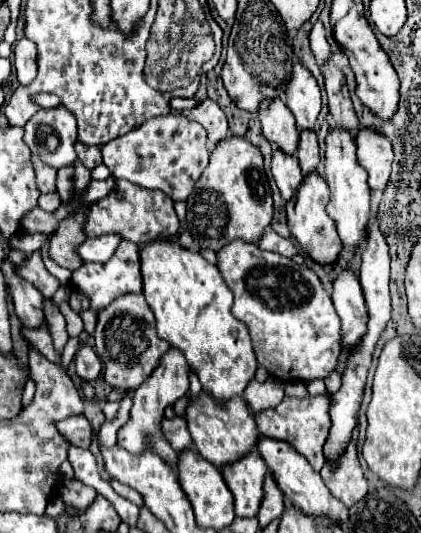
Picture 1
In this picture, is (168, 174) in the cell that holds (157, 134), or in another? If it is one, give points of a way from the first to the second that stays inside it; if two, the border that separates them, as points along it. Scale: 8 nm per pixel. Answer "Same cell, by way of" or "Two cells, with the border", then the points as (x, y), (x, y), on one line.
Same cell, by way of (159, 154)

